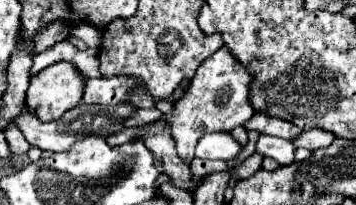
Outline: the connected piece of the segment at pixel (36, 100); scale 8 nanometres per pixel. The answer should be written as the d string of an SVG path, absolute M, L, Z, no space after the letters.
M57 62L31 78L27 90L27 110L39 120L51 122L63 116L65 110L77 106L83 94L85 78L71 62Z

